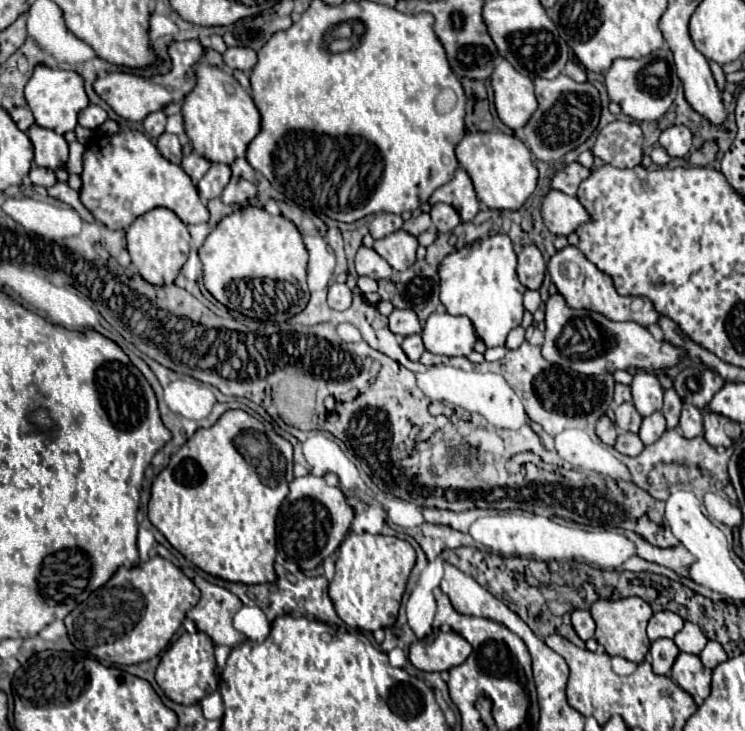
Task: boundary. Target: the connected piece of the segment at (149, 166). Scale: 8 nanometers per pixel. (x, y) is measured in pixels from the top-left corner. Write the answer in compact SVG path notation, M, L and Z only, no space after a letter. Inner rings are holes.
M122 130L116 134L100 134L88 142L82 156L82 188L80 200L96 222L110 230L126 230L138 216L152 208L164 206L184 222L208 222L208 208L200 202L198 190L186 172L168 162L158 148L138 130Z

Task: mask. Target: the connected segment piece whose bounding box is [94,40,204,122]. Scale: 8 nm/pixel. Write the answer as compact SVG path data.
M186 40L186 42L172 42L168 46L168 54L176 54L176 70L170 70L168 74L156 74L152 78L144 78L140 74L132 72L110 72L104 76L98 76L94 82L96 94L122 118L140 122L150 112L162 110L170 102L182 102L182 98L194 88L194 72L192 64L200 60L204 48L198 40Z

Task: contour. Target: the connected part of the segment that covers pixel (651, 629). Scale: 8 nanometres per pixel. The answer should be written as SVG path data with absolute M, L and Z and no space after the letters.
M656 612L648 622L648 638L650 642L658 638L672 638L676 632L680 632L684 626L684 620L674 612Z

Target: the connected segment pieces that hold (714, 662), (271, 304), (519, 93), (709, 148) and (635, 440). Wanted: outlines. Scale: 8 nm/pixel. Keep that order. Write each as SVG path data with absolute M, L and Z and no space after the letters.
M708 640L708 644L706 644L706 648L700 652L700 660L702 660L702 664L706 666L706 668L716 668L720 662L724 662L728 656L726 656L726 652L724 652L724 648L716 642L716 640Z
M244 206L240 210L234 210L232 214L224 216L218 226L208 234L198 254L204 264L204 286L218 302L222 302L230 310L236 310L248 318L256 318L262 322L286 322L298 312L302 312L308 304L308 252L298 228L284 216L272 216L258 206Z
M502 60L494 68L490 82L494 90L494 106L498 118L512 130L522 128L522 124L530 120L534 108L538 106L532 80L514 70L508 60Z
M706 142L700 150L690 154L688 162L690 166L708 166L710 162L714 162L714 158L716 158L716 146L714 142Z
M620 432L618 438L616 438L614 448L620 454L626 454L626 456L638 456L638 452L642 452L644 444L642 444L642 440L636 434L632 434L632 432Z

